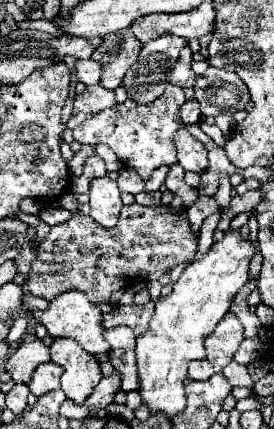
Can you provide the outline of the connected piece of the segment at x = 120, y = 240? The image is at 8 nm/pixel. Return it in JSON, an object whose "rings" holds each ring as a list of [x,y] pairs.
{"rings":[[[137,202],[121,208],[117,226],[105,230],[103,226],[97,226],[91,216],[75,214],[71,220],[51,226],[49,236],[39,244],[39,254],[31,266],[27,288],[31,294],[45,298],[47,302],[53,302],[59,294],[67,290],[79,290],[89,296],[93,304],[105,304],[109,302],[111,294],[133,286],[139,282],[151,282],[159,280],[161,274],[167,268],[173,268],[177,262],[191,262],[193,254],[197,250],[197,236],[189,228],[187,212],[185,208],[171,208],[171,206],[141,206]]]}

